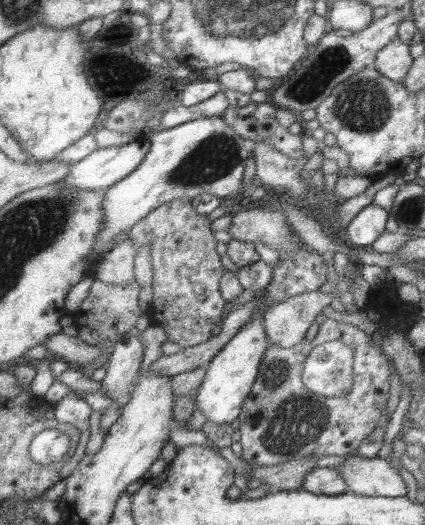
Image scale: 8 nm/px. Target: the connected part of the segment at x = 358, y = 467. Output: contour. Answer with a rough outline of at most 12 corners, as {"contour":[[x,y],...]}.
{"contour":[[348,456],[334,465],[345,492],[404,496],[386,458]]}

